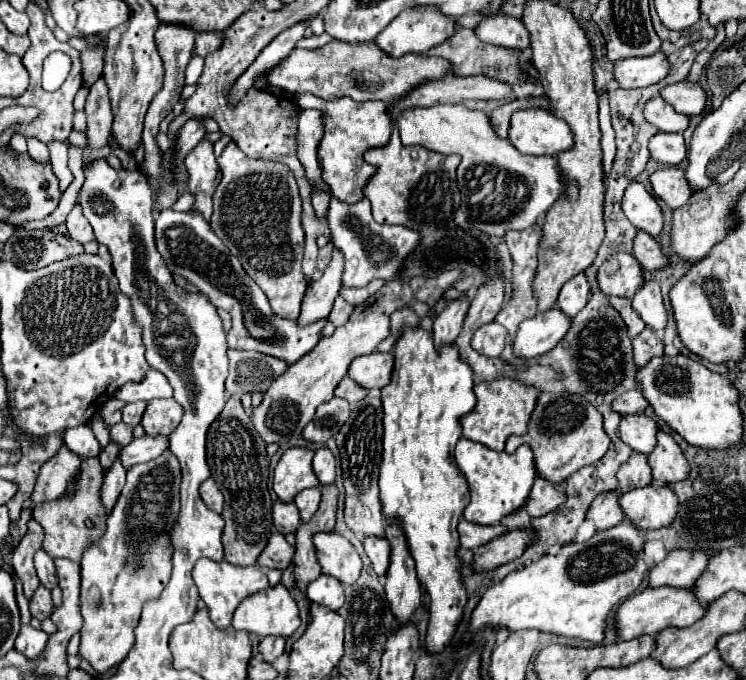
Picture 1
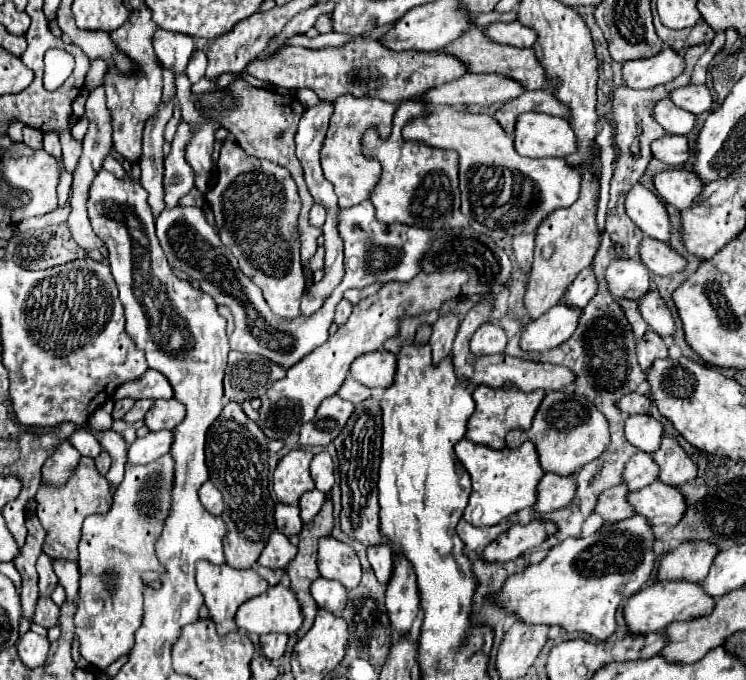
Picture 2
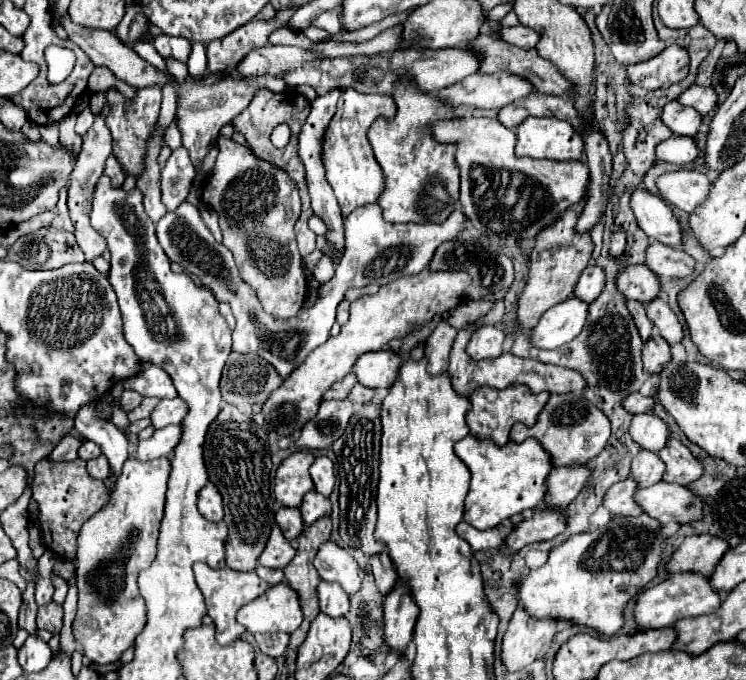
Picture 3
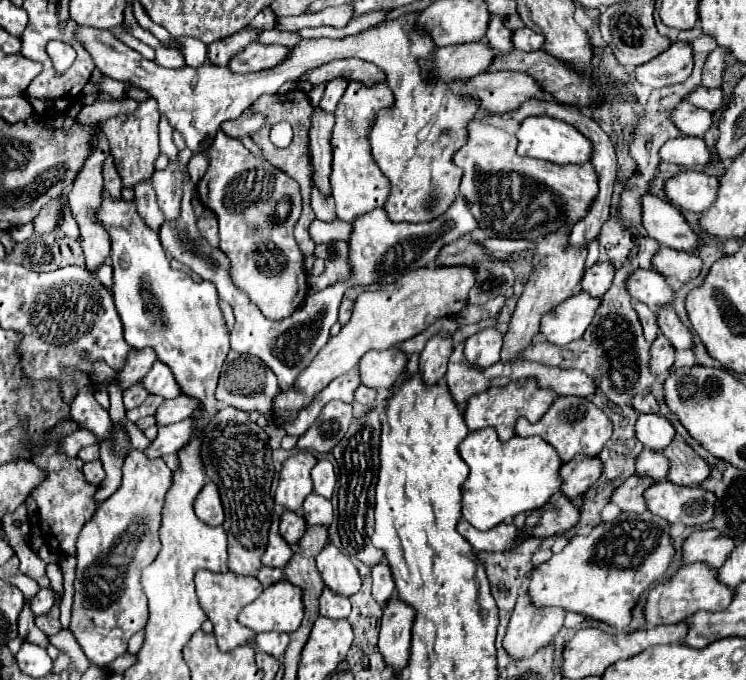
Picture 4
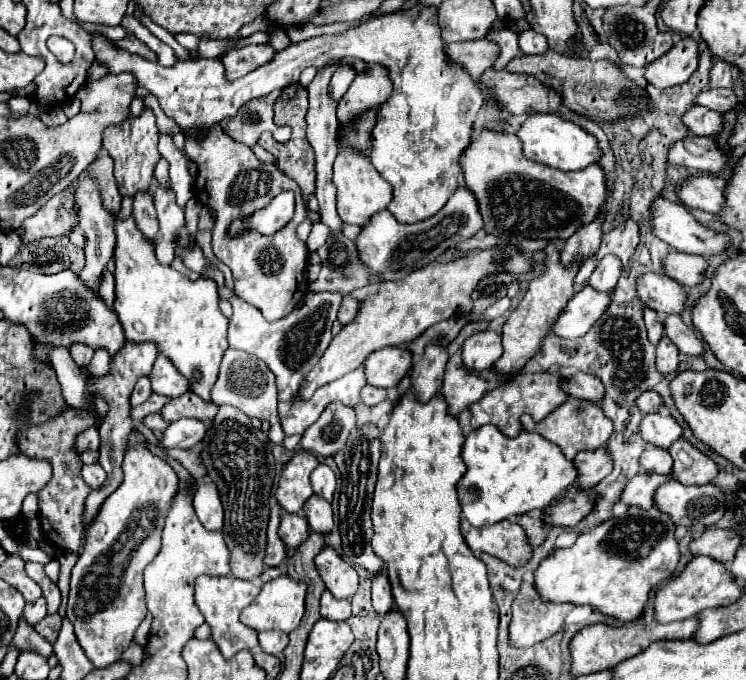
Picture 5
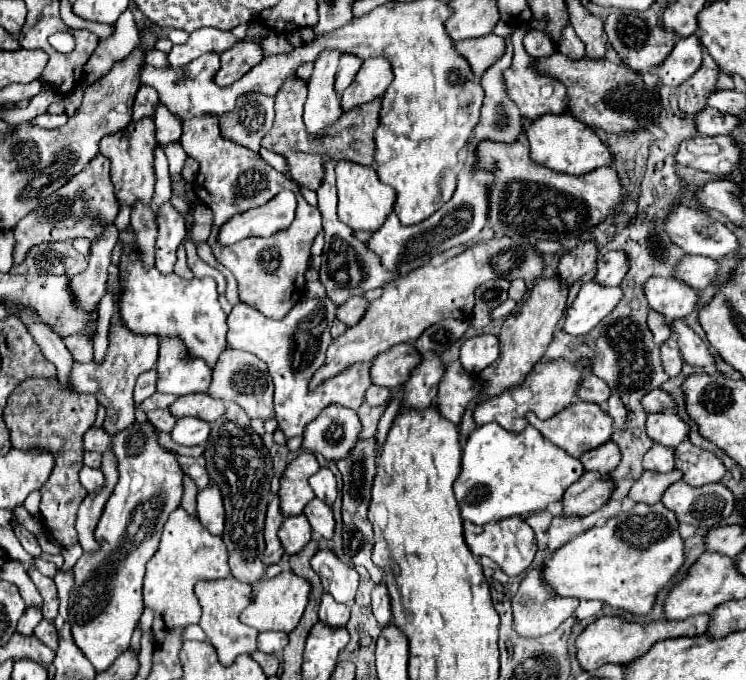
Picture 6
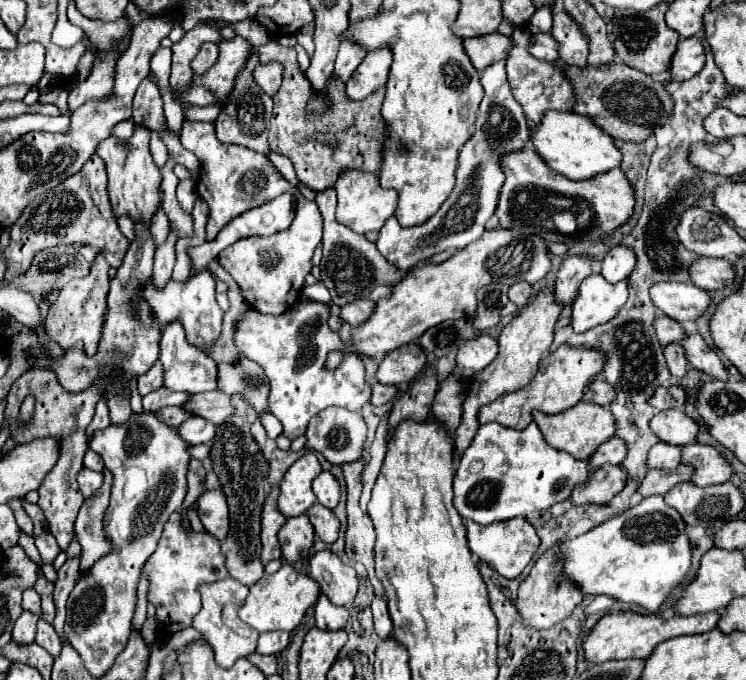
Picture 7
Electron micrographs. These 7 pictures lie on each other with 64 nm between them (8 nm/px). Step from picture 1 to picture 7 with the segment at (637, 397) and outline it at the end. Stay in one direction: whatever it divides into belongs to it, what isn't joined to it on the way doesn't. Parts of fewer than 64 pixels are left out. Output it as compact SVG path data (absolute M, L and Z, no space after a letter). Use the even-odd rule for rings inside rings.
M660 386L648 398L648 404L654 406L656 410L672 410L672 408L682 408L684 400L686 392L682 386Z

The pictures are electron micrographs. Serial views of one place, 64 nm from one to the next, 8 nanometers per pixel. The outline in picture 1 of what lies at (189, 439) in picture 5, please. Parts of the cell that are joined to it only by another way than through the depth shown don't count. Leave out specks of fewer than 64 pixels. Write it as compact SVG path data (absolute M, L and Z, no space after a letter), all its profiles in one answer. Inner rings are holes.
M142 436L142 438L134 438L128 446L124 446L124 450L120 452L120 460L122 460L122 466L128 470L132 468L134 464L140 464L140 462L148 462L148 460L154 460L158 458L166 448L168 438L150 438L150 436Z

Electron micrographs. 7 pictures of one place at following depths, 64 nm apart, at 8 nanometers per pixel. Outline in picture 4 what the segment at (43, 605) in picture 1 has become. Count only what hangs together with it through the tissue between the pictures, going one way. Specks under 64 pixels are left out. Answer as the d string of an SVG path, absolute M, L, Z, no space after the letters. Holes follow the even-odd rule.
M52 606L46 614L36 616L36 624L44 634L56 634L60 632L60 608Z

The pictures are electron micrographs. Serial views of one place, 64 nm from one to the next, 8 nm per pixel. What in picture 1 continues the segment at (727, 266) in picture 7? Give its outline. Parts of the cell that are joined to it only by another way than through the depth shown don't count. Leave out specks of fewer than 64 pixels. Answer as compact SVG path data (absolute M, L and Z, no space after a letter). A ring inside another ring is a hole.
M638 230L636 236L634 236L632 256L640 262L642 270L660 270L666 264L658 242L650 234L646 234L642 230Z

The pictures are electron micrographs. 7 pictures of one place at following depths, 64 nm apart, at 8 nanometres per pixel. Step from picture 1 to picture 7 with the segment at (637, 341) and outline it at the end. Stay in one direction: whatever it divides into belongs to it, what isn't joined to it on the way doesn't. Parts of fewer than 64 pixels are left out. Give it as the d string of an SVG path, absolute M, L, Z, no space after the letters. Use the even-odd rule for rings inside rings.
M672 342L672 344L664 346L664 358L666 358L670 374L680 380L686 374L686 368L688 368L688 362L686 362L682 346L678 342Z

